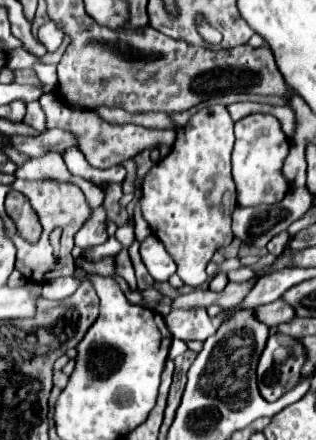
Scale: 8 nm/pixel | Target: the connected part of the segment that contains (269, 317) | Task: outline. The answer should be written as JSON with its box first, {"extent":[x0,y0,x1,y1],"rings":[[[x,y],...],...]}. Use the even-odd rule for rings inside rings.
{"extent":[254,298,294,326],"rings":[[[278,298],[270,304],[258,306],[254,310],[256,310],[256,318],[268,326],[276,326],[276,324],[282,324],[282,322],[288,322],[294,318],[294,308],[290,304],[286,304],[282,298]]]}

